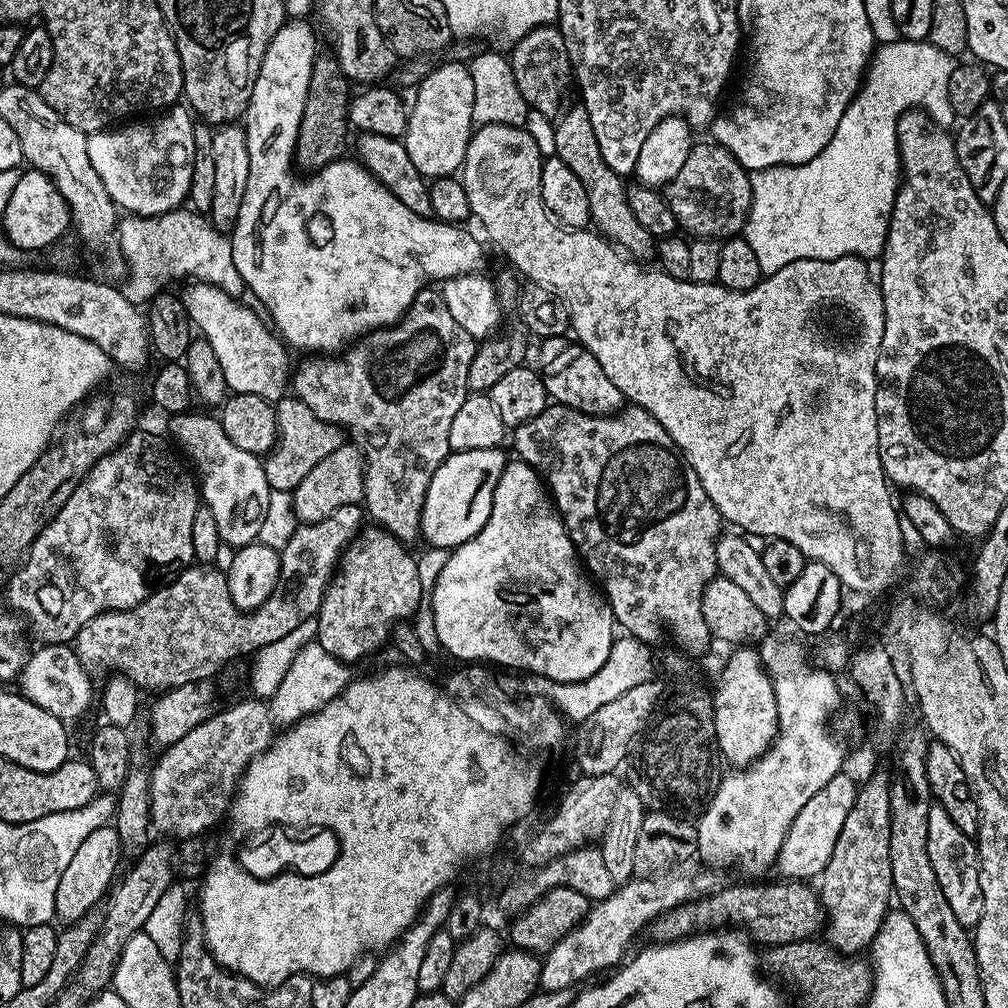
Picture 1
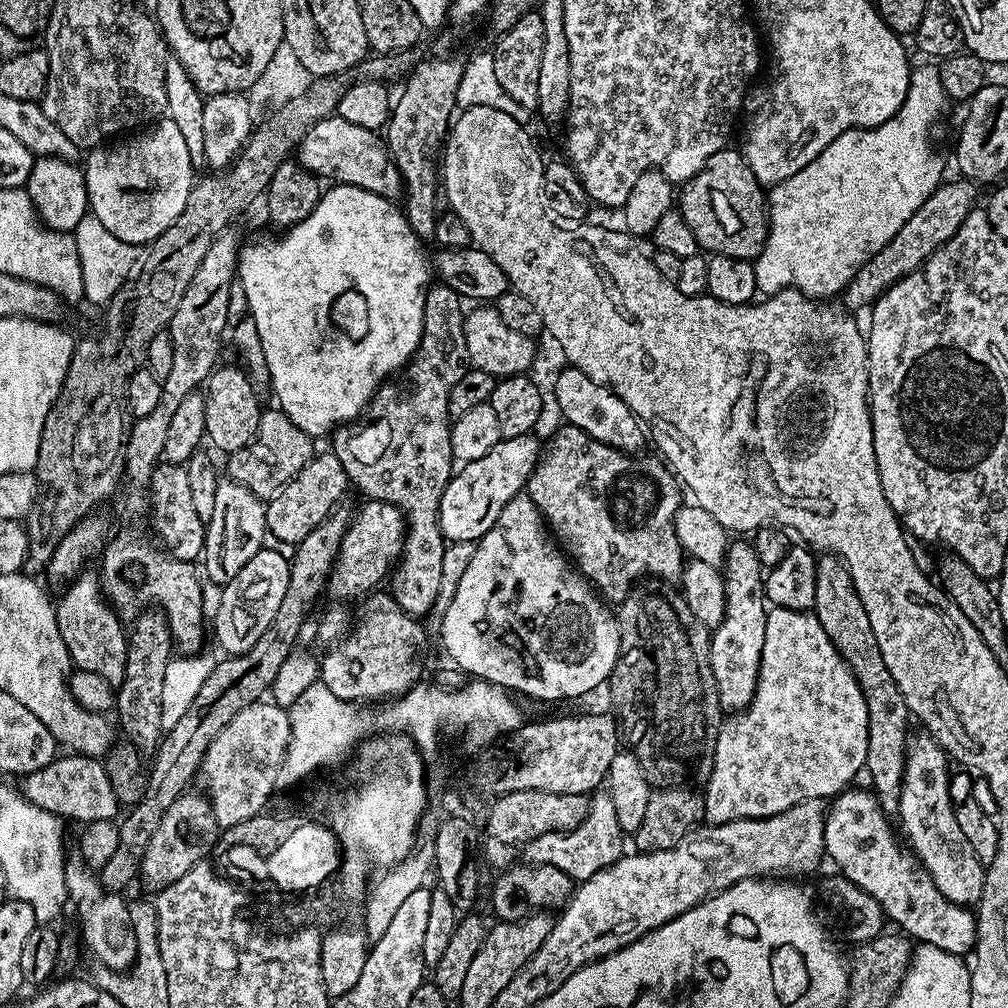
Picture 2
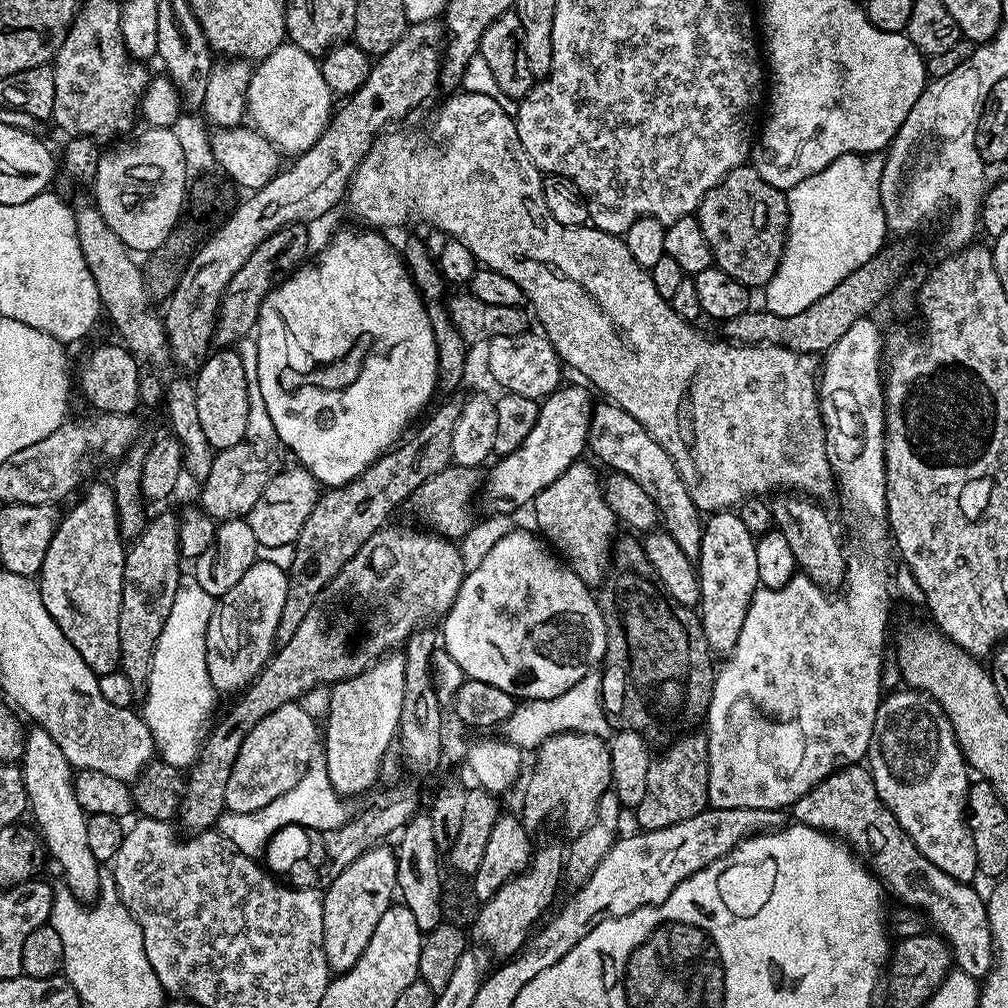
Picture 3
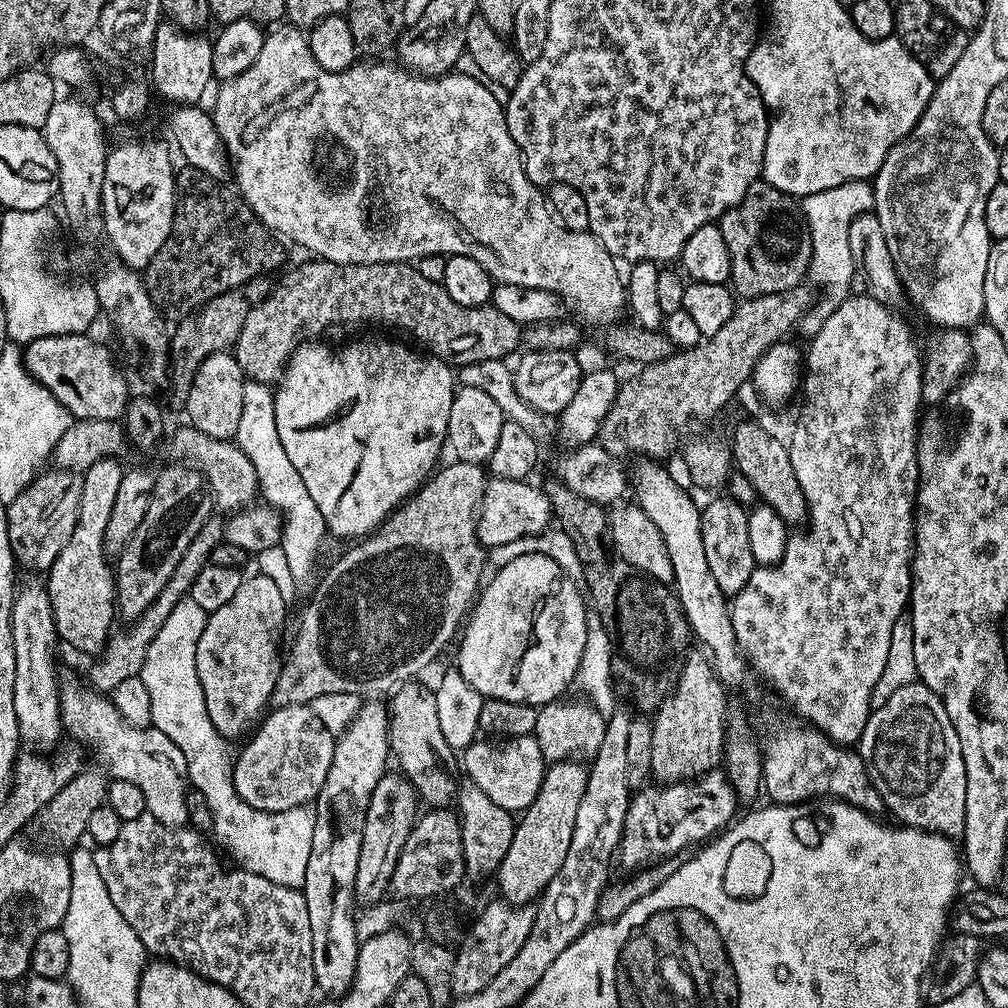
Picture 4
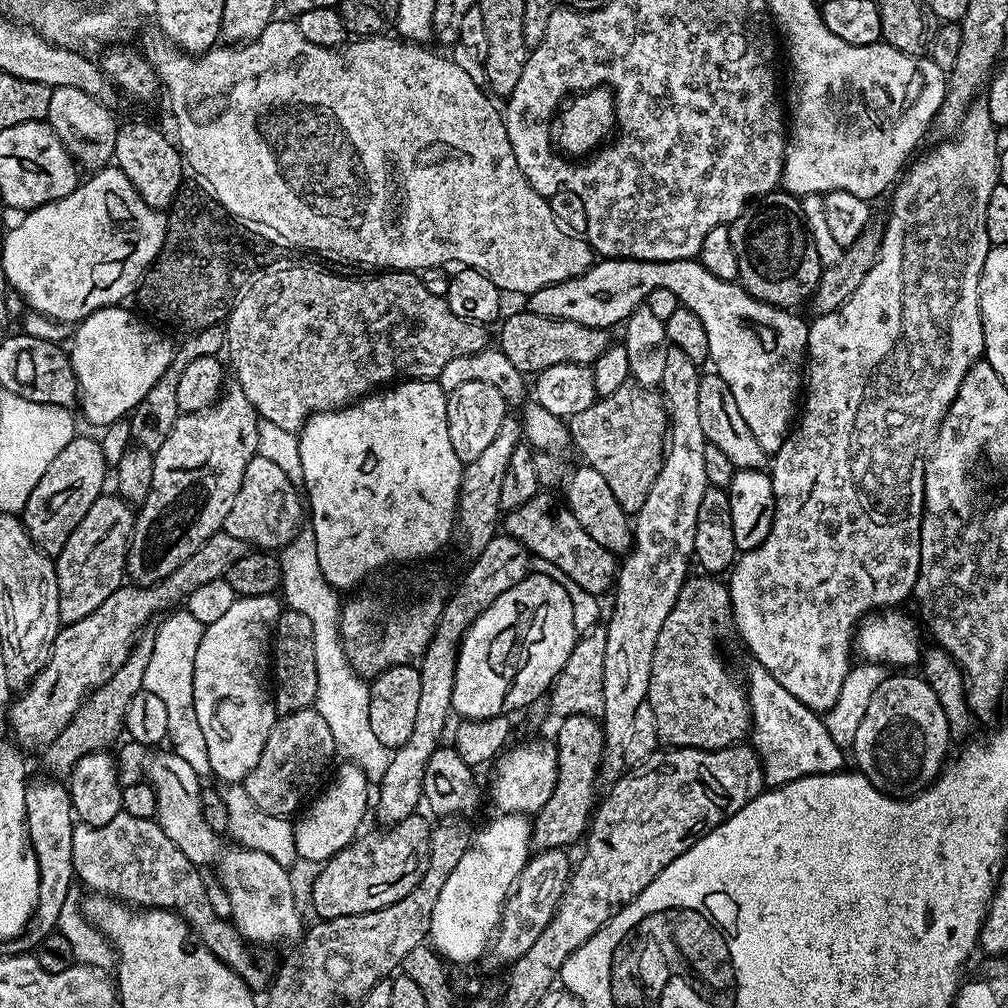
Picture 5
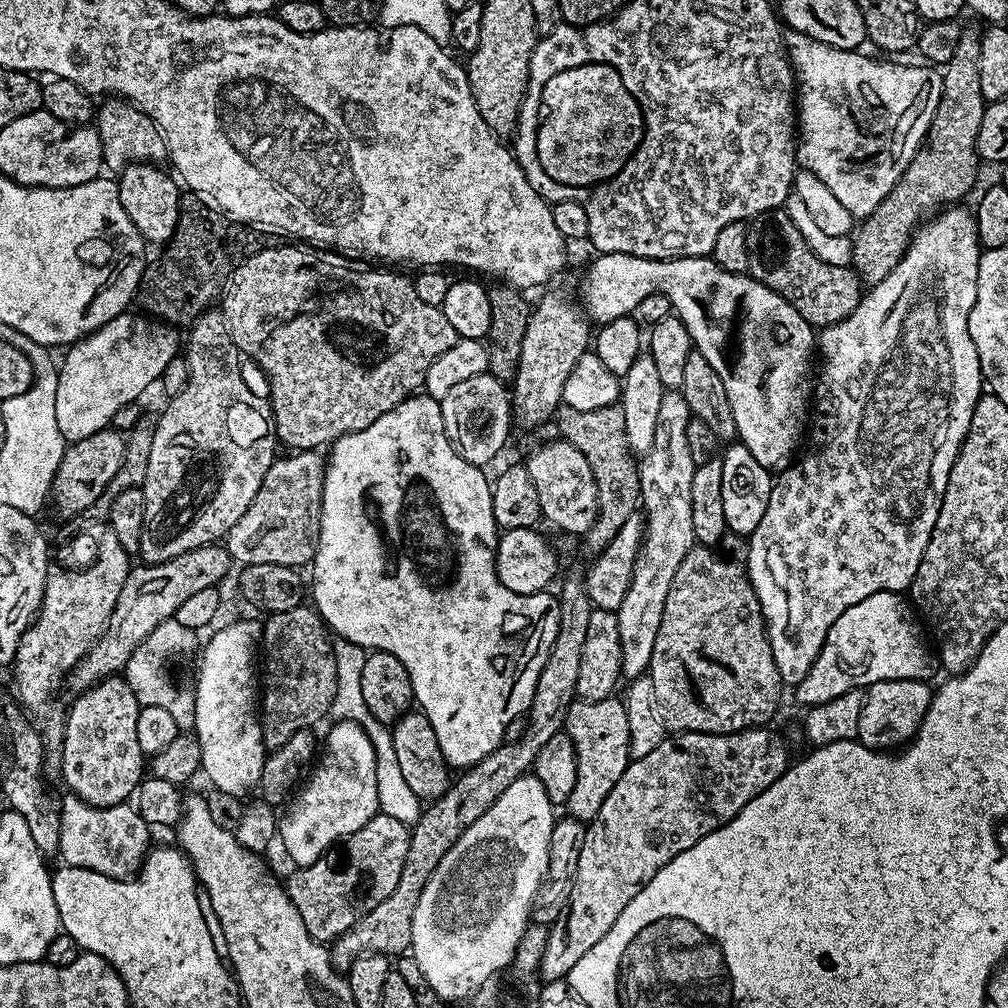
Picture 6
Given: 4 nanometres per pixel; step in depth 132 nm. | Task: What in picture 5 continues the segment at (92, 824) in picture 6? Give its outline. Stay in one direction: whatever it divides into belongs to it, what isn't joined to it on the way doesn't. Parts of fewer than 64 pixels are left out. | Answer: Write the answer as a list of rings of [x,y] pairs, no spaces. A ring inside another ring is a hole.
[[[119,812],[111,822],[106,822],[106,826],[90,826],[89,824],[77,823],[72,830],[72,841],[74,842],[74,870],[76,871],[76,880],[79,883],[84,883],[88,890],[93,893],[110,896],[113,900],[121,901],[129,906],[135,906],[140,910],[147,910],[150,908],[166,908],[169,912],[176,912],[182,917],[189,926],[196,926],[200,924],[200,936],[202,939],[203,947],[208,948],[215,954],[215,956],[220,959],[223,964],[228,964],[230,967],[236,971],[239,976],[248,984],[249,988],[253,990],[259,990],[260,987],[263,989],[265,985],[269,983],[270,976],[263,972],[258,965],[252,961],[252,956],[248,951],[250,951],[249,945],[246,943],[243,936],[241,936],[236,925],[229,922],[227,919],[216,920],[216,912],[212,909],[212,904],[208,901],[208,892],[204,889],[204,880],[200,877],[201,869],[190,862],[190,858],[186,858],[186,854],[182,854],[182,850],[178,850],[178,846],[174,846],[174,842],[170,842],[170,838],[166,838],[166,834],[160,829],[159,824],[155,820],[147,820],[146,818],[130,818],[130,814]]]

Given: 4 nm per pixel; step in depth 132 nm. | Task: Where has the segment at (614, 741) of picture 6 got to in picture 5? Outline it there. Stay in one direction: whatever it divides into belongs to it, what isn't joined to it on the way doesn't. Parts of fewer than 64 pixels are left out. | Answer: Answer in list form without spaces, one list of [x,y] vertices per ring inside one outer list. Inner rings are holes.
[[[565,716],[559,721],[560,729],[554,733],[556,749],[558,750],[558,782],[554,782],[554,794],[542,806],[540,812],[535,813],[532,825],[532,848],[543,850],[545,848],[567,849],[576,839],[588,831],[593,811],[598,803],[596,784],[600,780],[600,764],[604,761],[604,725],[595,716]]]

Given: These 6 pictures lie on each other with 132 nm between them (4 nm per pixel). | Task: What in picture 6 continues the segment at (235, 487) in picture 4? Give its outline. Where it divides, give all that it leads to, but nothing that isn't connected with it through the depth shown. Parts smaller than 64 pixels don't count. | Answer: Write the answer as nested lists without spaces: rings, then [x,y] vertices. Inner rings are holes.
[[[296,450],[284,455],[273,460],[266,478],[262,478],[262,486],[258,486],[258,494],[254,494],[254,502],[250,502],[246,514],[228,532],[228,555],[237,565],[277,564],[296,568],[307,565],[316,555],[326,460],[316,450]]]

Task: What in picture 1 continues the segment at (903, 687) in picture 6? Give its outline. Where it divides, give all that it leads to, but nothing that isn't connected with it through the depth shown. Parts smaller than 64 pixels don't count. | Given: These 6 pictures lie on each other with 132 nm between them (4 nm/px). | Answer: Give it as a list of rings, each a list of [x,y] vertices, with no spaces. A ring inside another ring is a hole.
[[[938,806],[928,812],[926,854],[930,854],[930,866],[934,866],[938,886],[942,886],[942,894],[946,894],[950,910],[954,910],[954,918],[966,926],[976,925],[984,913],[978,844],[973,837],[962,834],[962,830],[958,830],[958,826],[954,826],[954,822],[946,815],[946,810]]]

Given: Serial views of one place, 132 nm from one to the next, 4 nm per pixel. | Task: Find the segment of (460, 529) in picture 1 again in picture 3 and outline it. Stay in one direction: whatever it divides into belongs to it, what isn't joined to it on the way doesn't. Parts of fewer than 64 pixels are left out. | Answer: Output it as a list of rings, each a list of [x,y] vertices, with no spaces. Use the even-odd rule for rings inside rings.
[[[572,384],[561,386],[540,404],[538,422],[534,422],[534,430],[526,434],[526,442],[518,446],[509,456],[501,456],[495,462],[482,484],[482,496],[488,499],[489,509],[497,513],[515,513],[515,508],[531,505],[532,499],[550,482],[558,478],[571,464],[585,455],[588,443],[588,423],[594,407],[593,393],[587,387],[579,388]]]

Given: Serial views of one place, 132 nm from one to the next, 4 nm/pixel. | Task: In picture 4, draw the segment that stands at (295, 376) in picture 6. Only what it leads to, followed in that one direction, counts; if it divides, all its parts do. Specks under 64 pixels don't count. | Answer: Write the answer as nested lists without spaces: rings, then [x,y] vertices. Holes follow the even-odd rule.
[[[308,258],[305,264],[290,268],[283,273],[285,276],[277,284],[275,281],[266,299],[252,305],[250,314],[246,314],[246,322],[242,322],[242,334],[238,334],[236,339],[234,355],[248,380],[257,380],[267,385],[279,381],[288,357],[307,337],[304,335],[309,332],[312,335],[309,337],[319,337],[316,336],[319,332],[335,324],[385,324],[388,328],[401,328],[414,339],[421,340],[431,355],[439,360],[447,360],[452,366],[504,360],[516,347],[521,347],[522,328],[514,322],[514,318],[502,314],[502,310],[495,308],[491,302],[482,306],[458,306],[458,302],[446,294],[443,283],[424,278],[411,263],[339,264]]]

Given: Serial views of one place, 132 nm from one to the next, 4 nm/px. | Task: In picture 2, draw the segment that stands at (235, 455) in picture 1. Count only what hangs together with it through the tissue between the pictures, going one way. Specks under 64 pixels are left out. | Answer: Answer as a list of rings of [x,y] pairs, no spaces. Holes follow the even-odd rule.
[[[224,478],[218,486],[218,495],[214,497],[214,518],[206,521],[206,531],[204,534],[204,550],[202,553],[202,568],[213,585],[223,586],[229,584],[258,554],[260,549],[265,547],[266,529],[268,523],[264,517],[265,501],[260,500],[246,486],[238,482]]]

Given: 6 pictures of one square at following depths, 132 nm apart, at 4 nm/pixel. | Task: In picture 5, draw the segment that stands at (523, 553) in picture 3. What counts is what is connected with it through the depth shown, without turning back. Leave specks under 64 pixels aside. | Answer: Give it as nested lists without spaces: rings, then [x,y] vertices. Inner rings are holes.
[[[529,573],[517,586],[504,591],[468,628],[456,663],[452,711],[465,721],[492,720],[505,714],[527,709],[552,687],[560,668],[566,666],[570,650],[574,650],[578,633],[574,626],[570,594],[558,578],[549,574]]]

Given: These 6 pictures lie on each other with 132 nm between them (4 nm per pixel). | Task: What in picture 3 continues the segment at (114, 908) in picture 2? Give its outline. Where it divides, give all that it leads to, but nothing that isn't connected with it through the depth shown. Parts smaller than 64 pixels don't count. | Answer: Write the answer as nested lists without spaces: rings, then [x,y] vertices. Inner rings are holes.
[[[33,727],[25,735],[22,775],[24,789],[28,792],[30,816],[36,819],[35,827],[47,855],[53,856],[60,866],[63,883],[70,886],[76,900],[86,904],[95,901],[100,892],[102,869],[94,854],[90,854],[86,839],[88,816],[76,797],[74,769],[66,754],[62,754],[58,742],[54,742],[42,727]]]

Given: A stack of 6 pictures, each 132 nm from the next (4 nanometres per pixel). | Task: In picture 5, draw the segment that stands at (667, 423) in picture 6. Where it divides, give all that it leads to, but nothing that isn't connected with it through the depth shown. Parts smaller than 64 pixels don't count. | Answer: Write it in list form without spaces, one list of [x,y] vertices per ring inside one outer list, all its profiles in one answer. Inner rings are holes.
[[[669,347],[666,354],[666,367],[662,370],[662,378],[658,385],[659,391],[662,393],[662,399],[665,408],[668,409],[668,434],[666,437],[666,447],[664,450],[664,461],[662,468],[658,474],[658,478],[654,478],[654,486],[650,490],[650,494],[646,498],[646,502],[642,506],[642,510],[635,513],[634,516],[634,539],[630,551],[623,557],[622,563],[619,565],[616,582],[614,585],[614,593],[616,592],[616,601],[612,604],[612,617],[606,620],[606,627],[608,633],[606,634],[606,666],[602,666],[602,714],[599,719],[604,725],[604,761],[600,764],[600,780],[605,785],[611,786],[624,775],[626,765],[624,759],[626,758],[626,749],[628,749],[628,741],[634,717],[636,717],[638,706],[646,703],[648,698],[648,687],[650,686],[650,674],[652,673],[652,663],[654,662],[654,646],[658,646],[658,633],[662,631],[662,622],[666,622],[666,618],[670,615],[670,610],[674,610],[674,602],[678,598],[678,594],[682,590],[684,581],[690,575],[688,569],[688,560],[693,559],[694,556],[694,530],[698,522],[698,506],[702,502],[702,494],[706,494],[709,488],[709,482],[706,478],[706,446],[708,441],[705,440],[702,434],[702,426],[698,423],[698,382],[700,381],[702,372],[693,360],[686,358],[686,354],[682,354],[682,350],[674,347]]]

